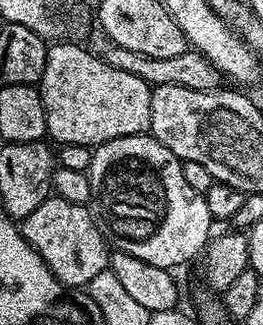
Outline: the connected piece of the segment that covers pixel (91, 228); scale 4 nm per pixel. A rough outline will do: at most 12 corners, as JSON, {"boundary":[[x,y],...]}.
{"boundary":[[52,194],[18,224],[68,290],[110,264],[83,204]]}

